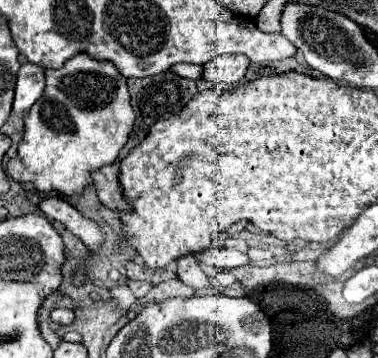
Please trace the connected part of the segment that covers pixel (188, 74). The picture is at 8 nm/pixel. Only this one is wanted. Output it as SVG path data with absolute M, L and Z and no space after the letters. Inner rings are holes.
M178 63L172 67L172 71L184 79L200 79L202 77L202 65L192 63Z

